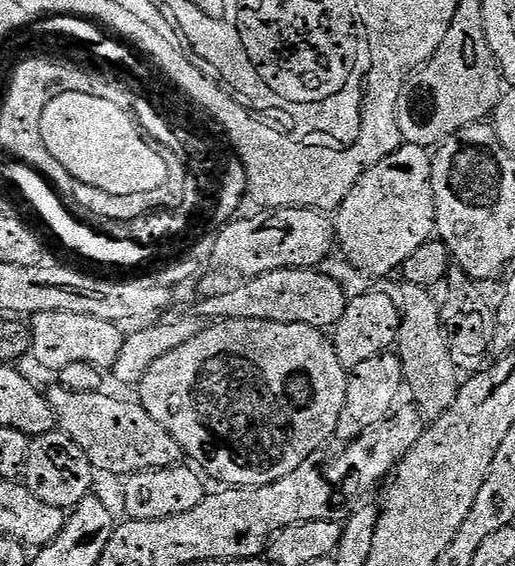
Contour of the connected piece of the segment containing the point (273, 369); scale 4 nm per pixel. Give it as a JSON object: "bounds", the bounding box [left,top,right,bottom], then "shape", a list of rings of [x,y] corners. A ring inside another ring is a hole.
{"bounds":[136,318,348,488],"shape":[[[235,318],[215,321],[203,328],[192,340],[180,344],[180,348],[160,356],[160,360],[156,360],[152,364],[152,368],[148,368],[148,372],[136,387],[137,401],[142,403],[148,416],[152,416],[152,420],[159,422],[172,435],[176,444],[180,444],[183,455],[187,459],[191,458],[189,461],[203,475],[209,476],[211,474],[216,481],[223,482],[221,485],[226,488],[267,486],[284,476],[288,476],[288,472],[296,472],[296,468],[300,468],[300,464],[311,461],[315,457],[313,454],[330,437],[333,439],[338,433],[340,412],[344,412],[348,370],[347,367],[340,364],[334,351],[333,341],[327,335],[325,338],[322,334],[325,333],[319,327],[308,324],[280,324],[279,322],[236,320]]]}

